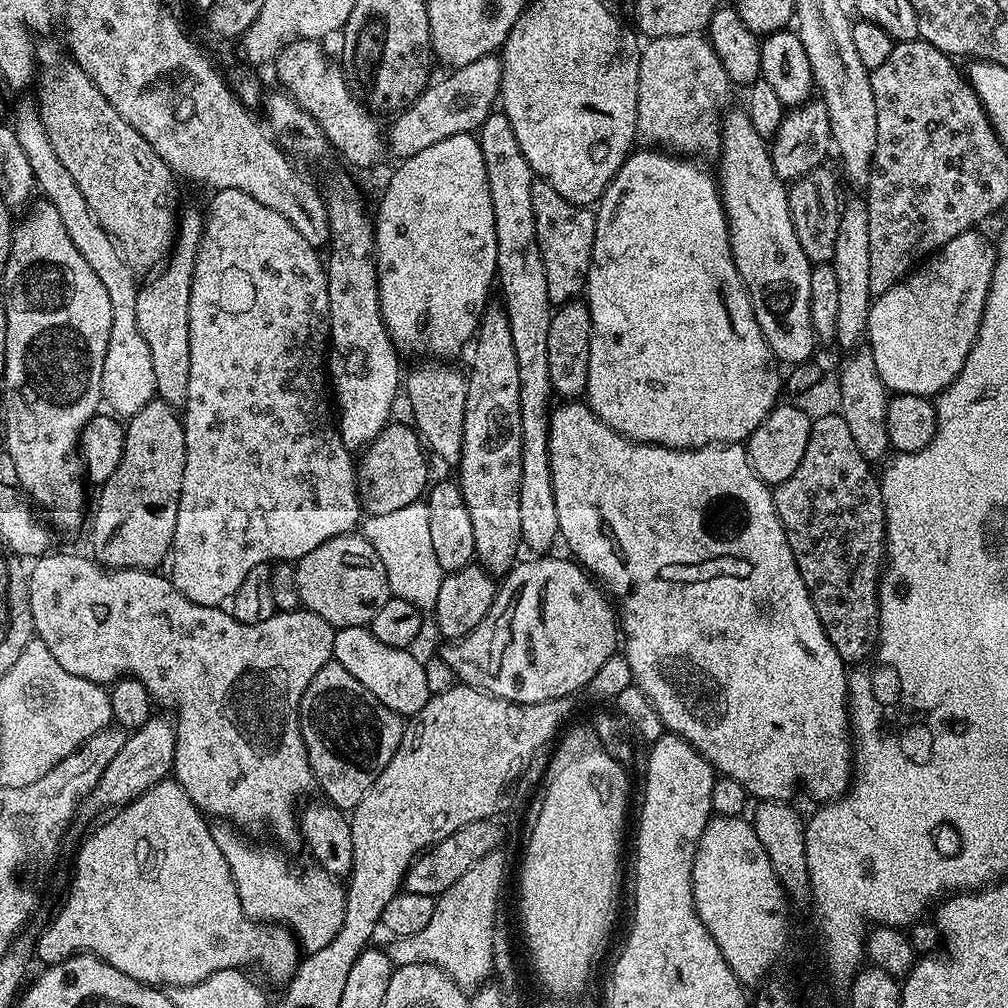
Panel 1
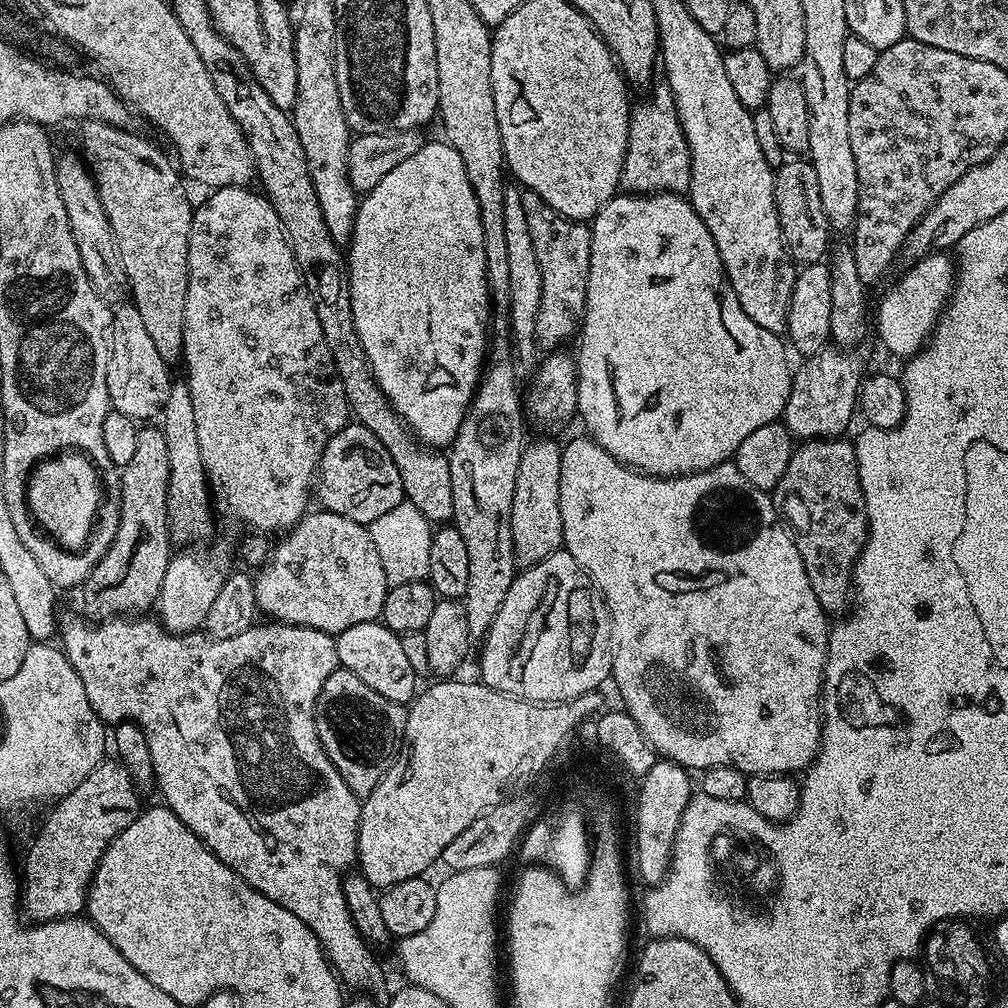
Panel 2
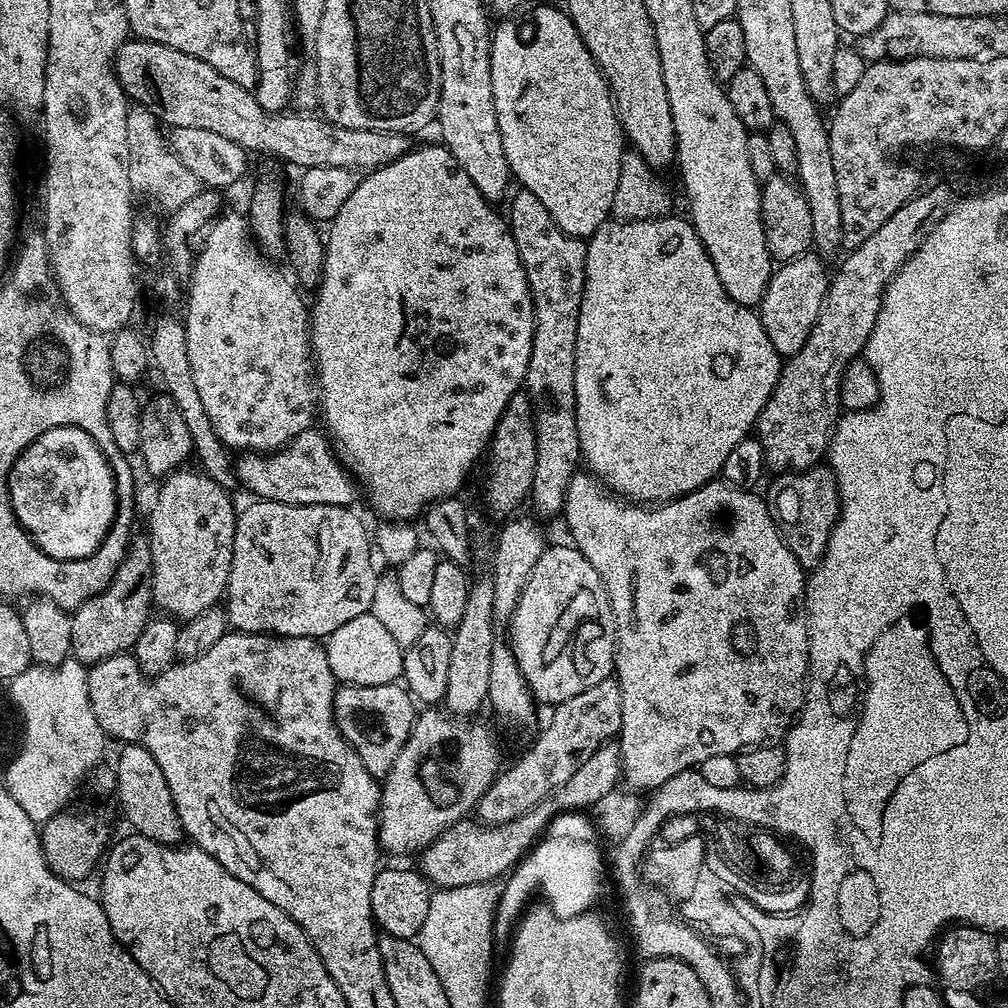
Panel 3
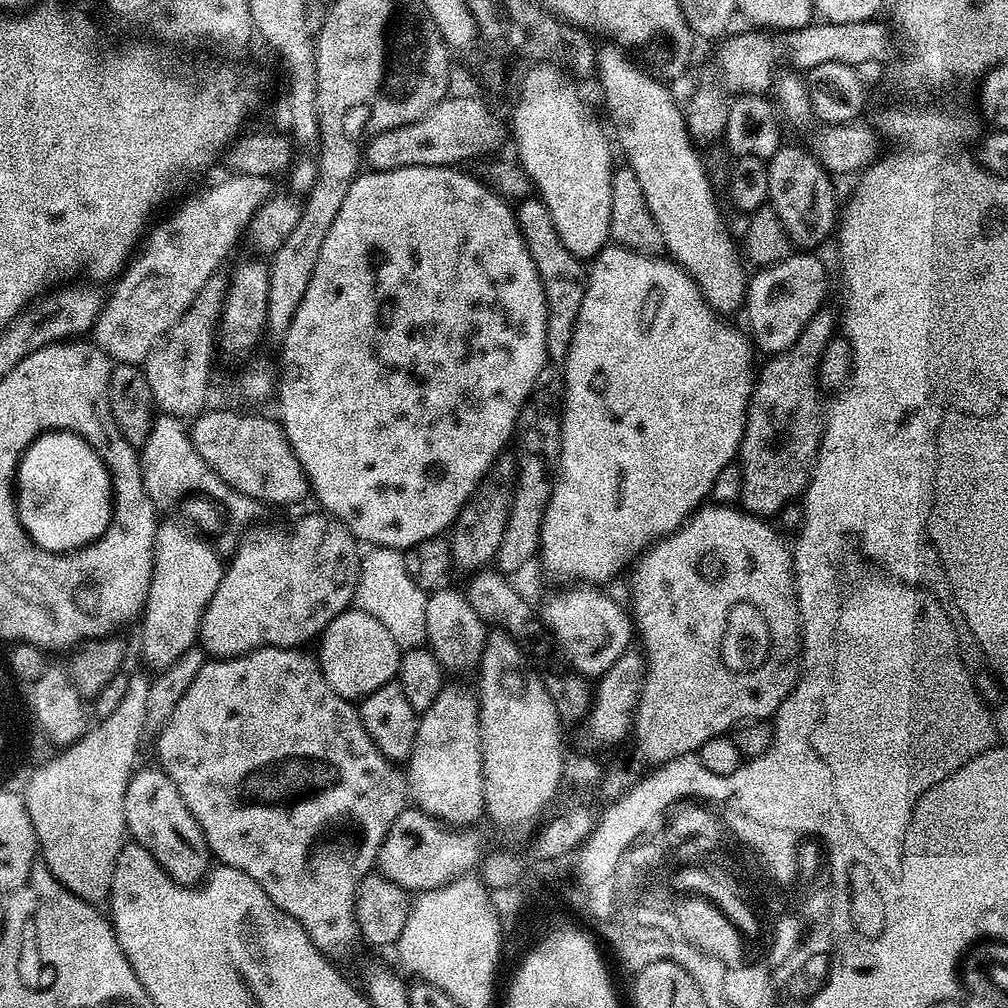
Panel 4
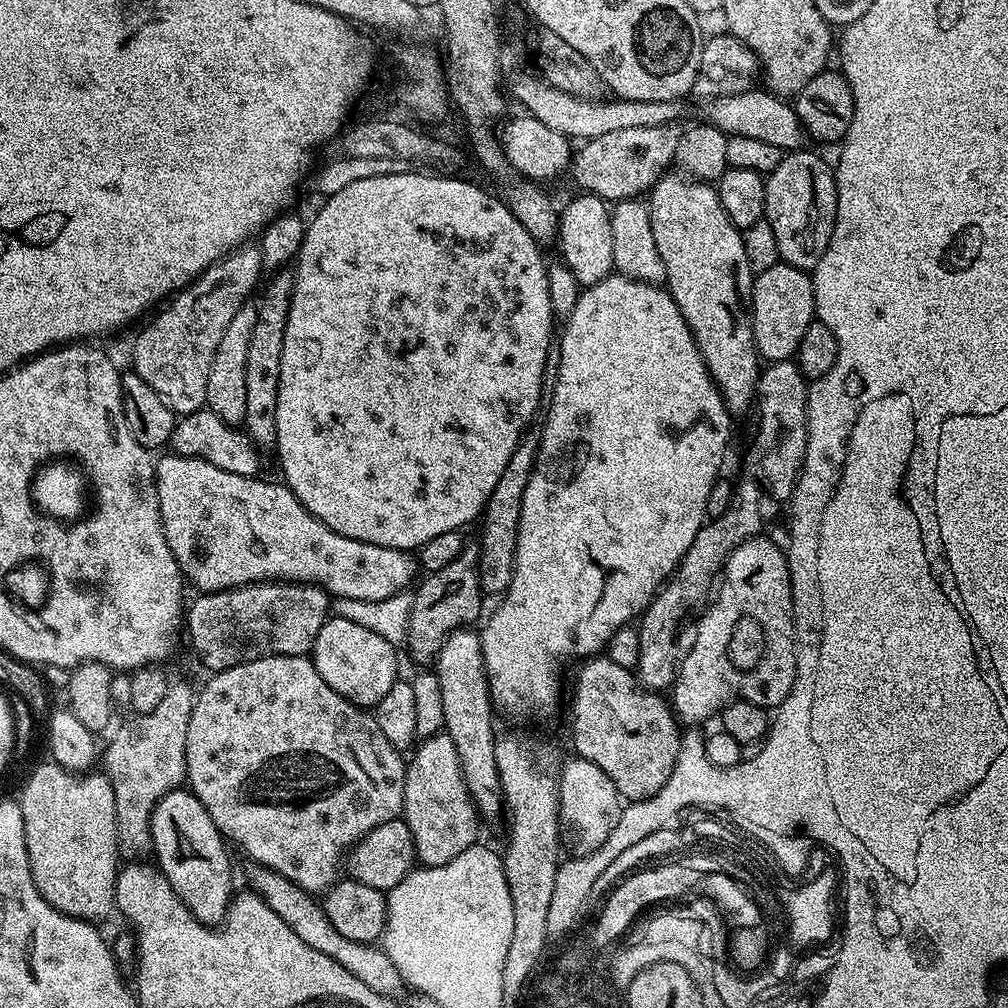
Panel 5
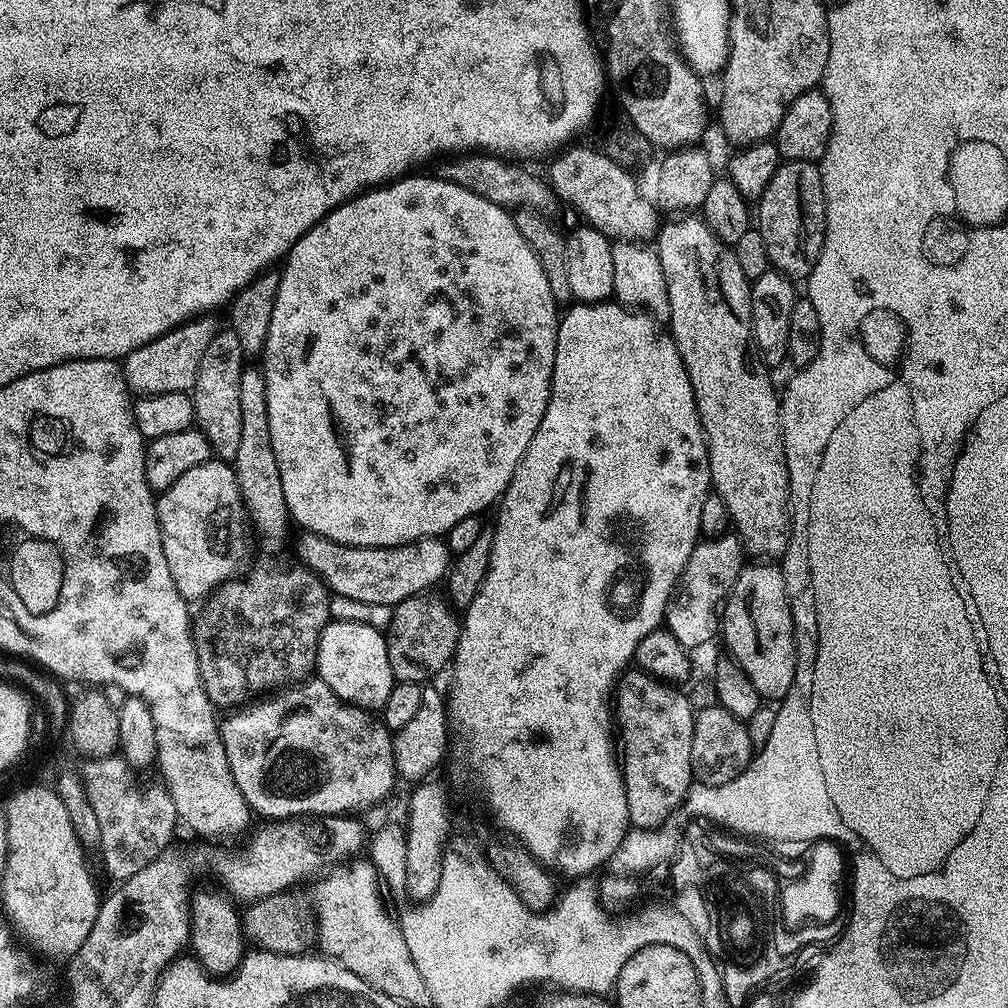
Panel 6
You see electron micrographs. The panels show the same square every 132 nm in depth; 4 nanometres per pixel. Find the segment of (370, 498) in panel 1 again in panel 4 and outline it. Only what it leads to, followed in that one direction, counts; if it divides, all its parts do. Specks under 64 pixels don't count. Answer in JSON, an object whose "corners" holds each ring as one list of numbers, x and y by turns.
{"corners":[[205,410,190,424,194,450,234,491,260,501,261,505,296,504,309,499,308,479,284,433,279,419,251,416,248,412]]}

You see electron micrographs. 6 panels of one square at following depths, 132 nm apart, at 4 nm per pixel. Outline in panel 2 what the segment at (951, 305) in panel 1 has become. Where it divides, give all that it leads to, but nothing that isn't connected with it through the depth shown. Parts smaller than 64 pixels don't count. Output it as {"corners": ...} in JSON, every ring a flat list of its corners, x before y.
{"corners":[[943,251,934,252,931,256,923,256,921,260,915,261,915,263,913,263,909,268,912,269,910,269,909,272,906,273,905,276,897,282,897,284,892,284,889,286,888,293,886,293,885,296,882,297,880,300,880,305,878,305,877,308,874,308,874,316,876,312,876,332,878,335,880,335,881,342,884,343,885,346,888,347,894,355,904,356,903,358,911,358,915,356,920,348,924,346,928,337,931,336,932,330,933,328,935,328,937,320,939,320,940,318,940,313,943,312,945,304,947,304,948,301,952,298,952,289,955,285,956,274,958,271,954,263,953,257,951,255,945,254]]}

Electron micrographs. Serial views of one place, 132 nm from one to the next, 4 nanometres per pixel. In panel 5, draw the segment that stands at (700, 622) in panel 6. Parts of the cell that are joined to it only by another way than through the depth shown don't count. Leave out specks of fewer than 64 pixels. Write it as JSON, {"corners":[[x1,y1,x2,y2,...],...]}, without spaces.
{"corners":[[795,359,773,360,761,371,754,401,756,433,744,456,745,474,761,489,744,480,735,481,726,514,702,525,680,565,639,617,640,653,634,672,640,684,649,691,660,694,671,689,682,659,680,636,676,631,708,607,714,585,732,551,765,531,764,492,772,500,791,501,796,479,804,465,808,441,808,385,809,381,804,379]]}

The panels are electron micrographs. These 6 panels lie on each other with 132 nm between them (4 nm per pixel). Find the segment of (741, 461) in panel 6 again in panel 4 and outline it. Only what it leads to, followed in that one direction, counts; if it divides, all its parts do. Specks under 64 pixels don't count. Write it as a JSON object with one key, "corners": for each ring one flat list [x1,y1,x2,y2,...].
{"corners":[[604,42,596,50,596,76,600,80,600,88,604,91,604,104,608,107,608,116,616,127,614,140,624,151,627,167,638,174,638,183,642,185,642,194,646,194,646,206,650,206,650,214,654,214,654,222,658,222,658,230,662,230,662,242,667,255,675,260,681,268,694,278,706,302,721,317,731,317,731,312,740,312,744,307,744,298,748,290,745,265,742,263,738,244,732,241,728,228,724,225,724,216,720,213,720,204,716,201,716,192,712,189,712,180,704,160,699,156,698,145,688,132,685,109,672,97,667,83,657,80,651,72,645,70,629,53,615,43]]}

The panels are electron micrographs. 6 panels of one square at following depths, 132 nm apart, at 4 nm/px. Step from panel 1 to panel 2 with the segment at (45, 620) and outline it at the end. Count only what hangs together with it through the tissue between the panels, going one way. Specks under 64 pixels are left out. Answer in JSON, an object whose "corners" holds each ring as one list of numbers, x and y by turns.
{"corners":[[83,615,64,616,58,620,58,640,62,645,62,651,70,662,70,666,77,671,82,680,83,689,90,700,90,706,97,712,97,716,105,725,115,726,125,722,136,724,146,734,146,742,150,742,150,758,152,759,152,775,155,787,160,787,164,795,163,803,205,846,220,859,223,864,230,866,244,881,256,892,260,892,266,898,278,902,294,918,302,918,306,926,318,938,318,942,324,948,324,955,328,957,337,977,352,990,363,990,373,994,384,984,384,972,376,961,376,956,363,936,354,926,350,916,350,910,346,904,346,894,342,892,342,882,350,869,357,863,356,847,358,846,358,826,360,825,361,797,356,796,346,786,342,774,330,762,322,742,318,738,316,729,316,703,318,694,322,694,322,686,330,674,340,667,338,650,336,649,336,636,330,632,314,630,297,624,281,624,279,622,257,623,247,628,242,634,234,634,234,638,222,638,215,640,213,636,203,631,174,633,165,630,159,619,144,620,148,618,113,618,93,622]]}

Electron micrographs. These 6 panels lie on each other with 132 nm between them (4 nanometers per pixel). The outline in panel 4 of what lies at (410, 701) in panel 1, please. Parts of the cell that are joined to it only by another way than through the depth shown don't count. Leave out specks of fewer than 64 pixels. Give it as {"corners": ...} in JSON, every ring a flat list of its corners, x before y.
{"corners":[[359,610,338,614,318,637,320,669,330,686,343,700,359,702,382,686,393,683,400,671,401,648,390,638,378,618]]}

